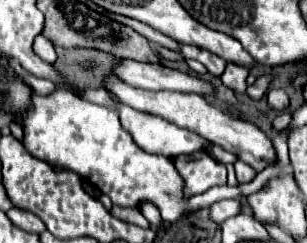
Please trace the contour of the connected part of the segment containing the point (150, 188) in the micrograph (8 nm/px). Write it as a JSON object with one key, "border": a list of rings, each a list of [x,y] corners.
{"border":[[[55,90],[47,96],[33,94],[31,106],[21,112],[19,116],[23,128],[23,146],[35,158],[77,172],[83,180],[93,184],[101,194],[107,194],[115,206],[123,208],[139,208],[143,202],[151,202],[159,208],[161,218],[167,222],[179,222],[183,216],[201,210],[203,206],[211,206],[223,198],[241,198],[255,194],[267,180],[291,174],[291,164],[287,156],[285,132],[273,138],[277,150],[277,164],[267,166],[259,172],[251,182],[237,184],[237,186],[213,186],[209,192],[185,196],[185,180],[173,166],[173,160],[167,156],[147,154],[143,152],[133,136],[125,132],[117,120],[117,112],[91,104],[73,92]]]}

